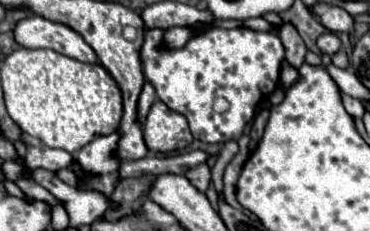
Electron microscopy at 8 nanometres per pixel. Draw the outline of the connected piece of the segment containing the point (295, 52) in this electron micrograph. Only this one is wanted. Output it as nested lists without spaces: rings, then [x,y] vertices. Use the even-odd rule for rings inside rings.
[[[284,25],[280,27],[280,39],[282,39],[282,45],[286,49],[286,59],[292,67],[300,67],[304,63],[304,55],[306,55],[306,47],[304,47],[304,41],[300,39],[300,35],[296,33],[294,27],[290,25]]]

